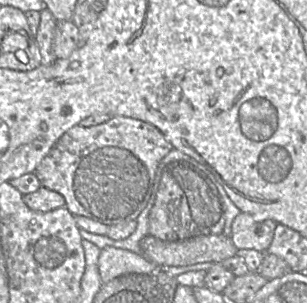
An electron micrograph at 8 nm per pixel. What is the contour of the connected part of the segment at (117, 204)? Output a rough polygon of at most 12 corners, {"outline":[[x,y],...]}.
{"outline":[[125,116],[67,130],[37,166],[72,215],[136,220],[173,146]]}

